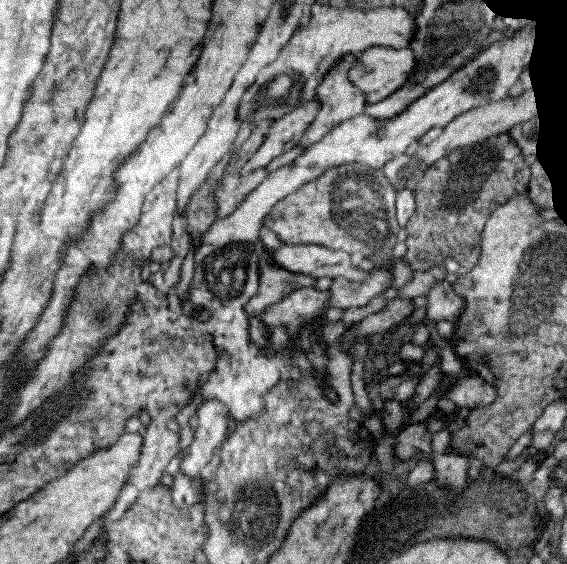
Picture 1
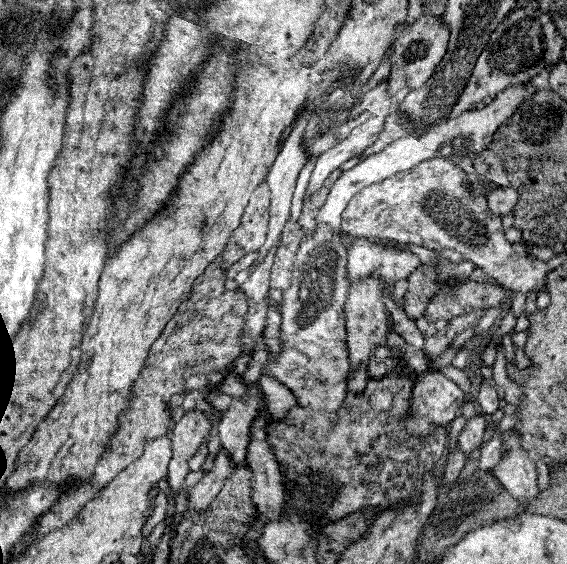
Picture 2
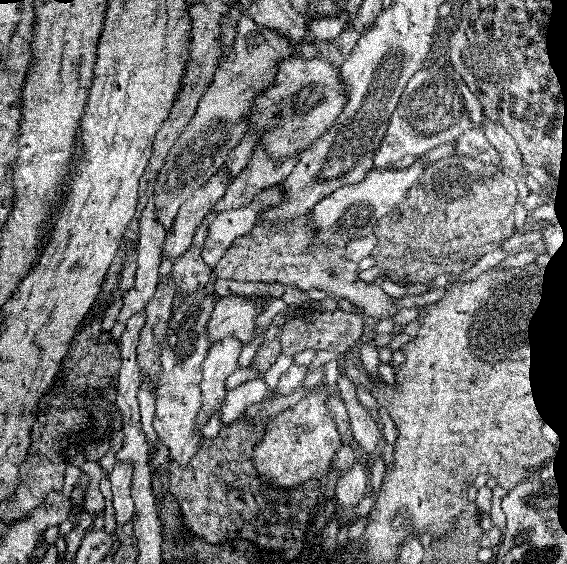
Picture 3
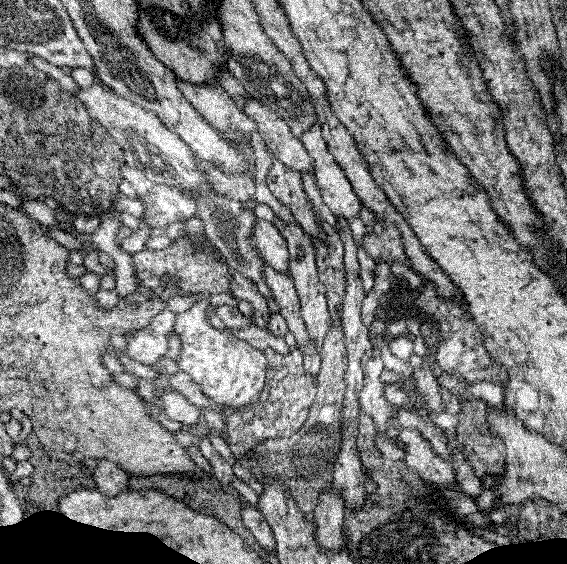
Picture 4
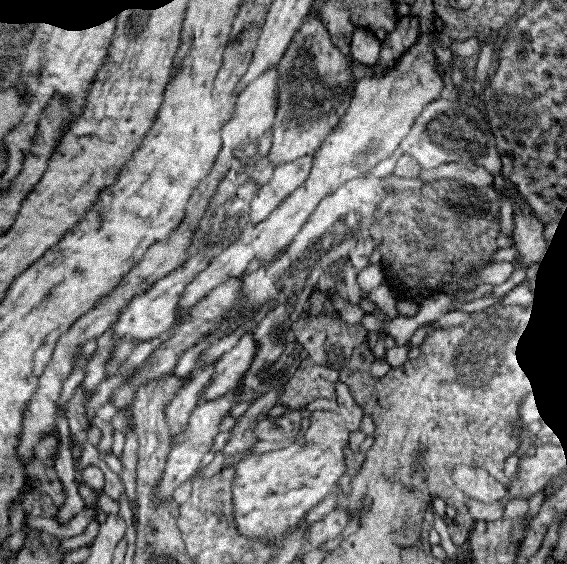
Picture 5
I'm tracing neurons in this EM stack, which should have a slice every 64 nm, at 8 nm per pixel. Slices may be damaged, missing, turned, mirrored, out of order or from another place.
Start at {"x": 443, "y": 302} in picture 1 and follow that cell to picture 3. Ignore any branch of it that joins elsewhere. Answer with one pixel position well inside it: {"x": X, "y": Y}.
{"x": 277, "y": 254}

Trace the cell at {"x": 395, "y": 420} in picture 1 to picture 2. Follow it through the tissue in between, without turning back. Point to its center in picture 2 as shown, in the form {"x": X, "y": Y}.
{"x": 488, "y": 399}

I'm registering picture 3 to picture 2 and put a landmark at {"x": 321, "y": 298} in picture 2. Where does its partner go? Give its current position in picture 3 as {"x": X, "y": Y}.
{"x": 191, "y": 343}

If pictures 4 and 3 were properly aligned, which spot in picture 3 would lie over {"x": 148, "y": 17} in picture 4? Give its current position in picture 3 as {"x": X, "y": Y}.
{"x": 317, "y": 99}

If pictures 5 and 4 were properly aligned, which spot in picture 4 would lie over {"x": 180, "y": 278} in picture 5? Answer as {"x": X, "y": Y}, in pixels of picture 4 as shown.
{"x": 329, "y": 164}

